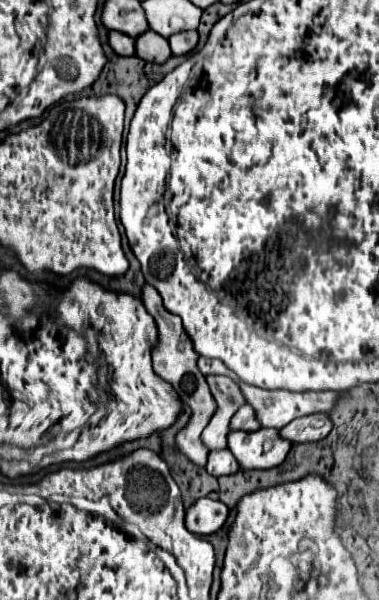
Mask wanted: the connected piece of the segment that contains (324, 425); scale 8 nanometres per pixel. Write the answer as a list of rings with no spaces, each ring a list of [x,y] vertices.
[[[312,413],[306,417],[298,417],[280,429],[280,437],[292,443],[308,443],[324,439],[332,429],[332,421],[326,413]]]

